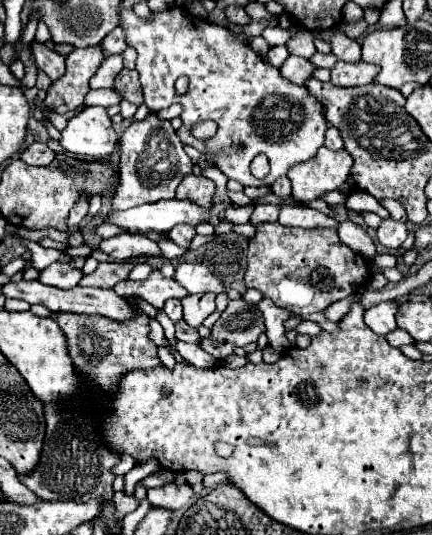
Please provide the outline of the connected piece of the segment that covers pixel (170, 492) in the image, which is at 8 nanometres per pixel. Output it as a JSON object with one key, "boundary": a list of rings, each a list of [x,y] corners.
{"boundary":[[[169,483],[159,489],[147,489],[147,499],[151,501],[151,505],[165,509],[181,509],[191,497],[193,497],[193,489],[189,483],[183,485]]]}

